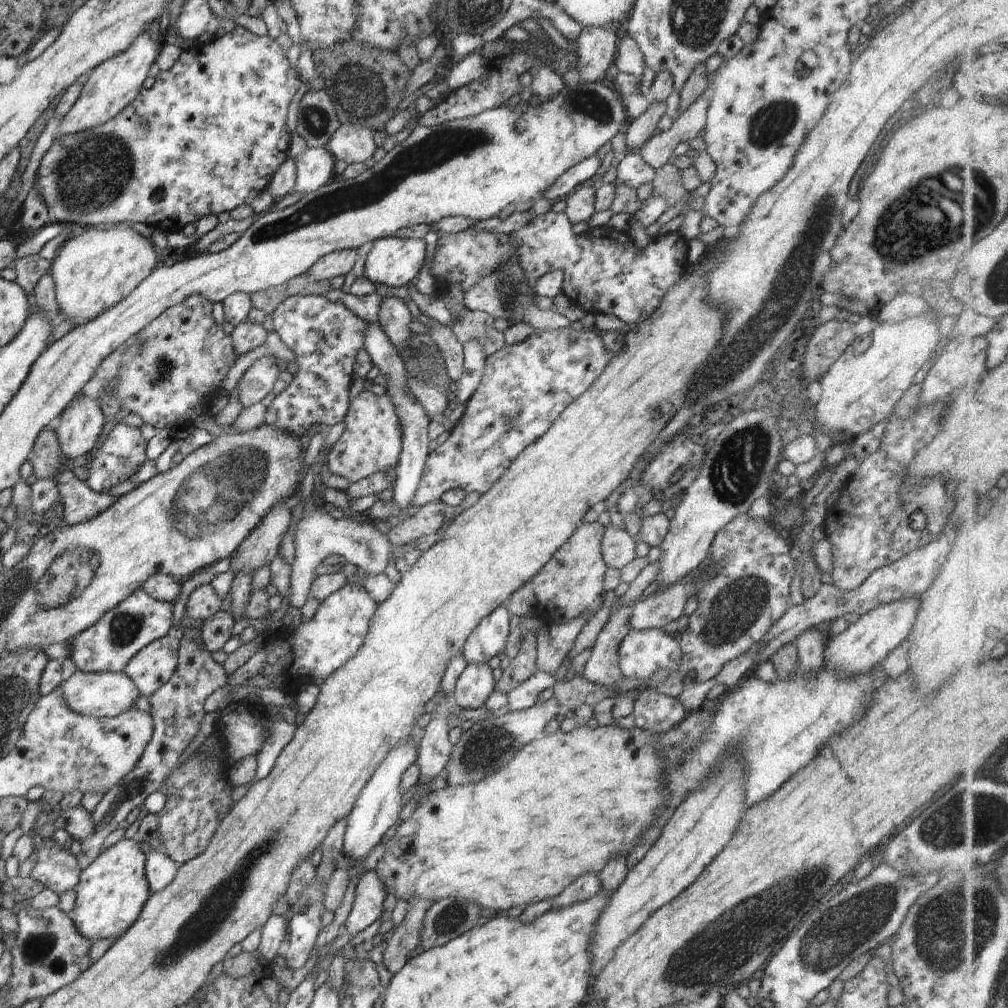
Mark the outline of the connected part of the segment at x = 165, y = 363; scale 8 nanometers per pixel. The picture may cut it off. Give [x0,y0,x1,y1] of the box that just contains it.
[116,295,236,430]

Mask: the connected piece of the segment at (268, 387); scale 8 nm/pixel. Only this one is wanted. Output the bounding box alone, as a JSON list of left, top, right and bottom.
[238,355,279,409]

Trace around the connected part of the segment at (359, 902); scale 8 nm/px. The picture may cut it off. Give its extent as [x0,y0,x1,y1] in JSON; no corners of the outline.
[344,870,387,936]

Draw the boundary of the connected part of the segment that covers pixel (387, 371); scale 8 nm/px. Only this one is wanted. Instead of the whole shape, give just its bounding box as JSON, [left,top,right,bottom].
[364,323,430,512]

